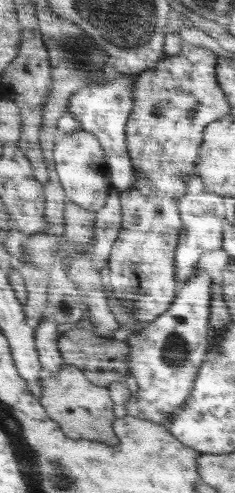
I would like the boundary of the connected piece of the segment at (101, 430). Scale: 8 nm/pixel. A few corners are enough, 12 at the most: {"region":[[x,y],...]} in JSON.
{"region":[[65,362],[37,399],[66,436],[108,446],[113,399]]}

